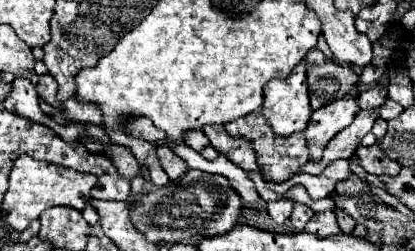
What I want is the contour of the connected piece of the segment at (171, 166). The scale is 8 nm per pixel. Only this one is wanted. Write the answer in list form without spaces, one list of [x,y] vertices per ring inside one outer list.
[[[166,146],[157,147],[157,155],[170,181],[176,181],[187,170],[187,164]]]

